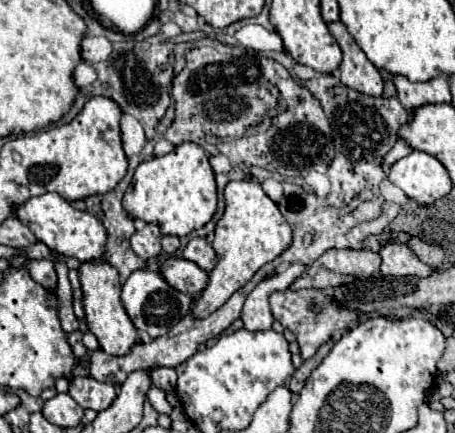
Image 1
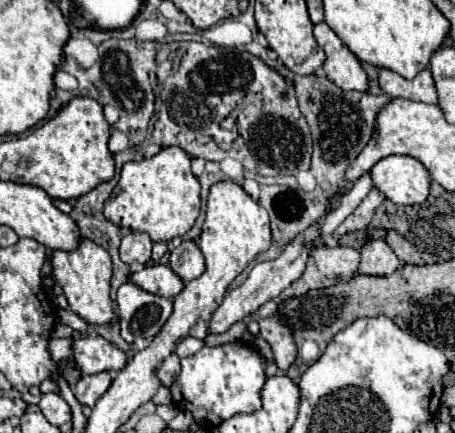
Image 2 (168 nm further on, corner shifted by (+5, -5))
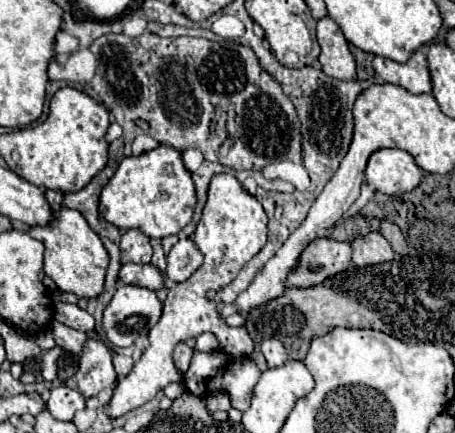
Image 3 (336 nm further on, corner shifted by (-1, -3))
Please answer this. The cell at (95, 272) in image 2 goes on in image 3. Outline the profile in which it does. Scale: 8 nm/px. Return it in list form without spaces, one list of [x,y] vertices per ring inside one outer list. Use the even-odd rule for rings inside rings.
[[[58,209],[54,211],[54,219],[46,227],[28,227],[26,229],[32,237],[44,243],[44,271],[52,281],[58,285],[58,289],[74,293],[82,299],[96,299],[104,291],[104,277],[108,269],[108,251],[104,249],[104,243],[100,237],[90,229],[88,221],[74,211],[74,209]]]

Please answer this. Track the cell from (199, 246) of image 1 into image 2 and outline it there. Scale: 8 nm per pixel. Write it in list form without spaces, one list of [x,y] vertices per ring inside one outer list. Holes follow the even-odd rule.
[[[182,241],[172,253],[170,253],[170,269],[182,279],[192,281],[204,271],[204,257],[198,251],[198,245],[194,241]]]

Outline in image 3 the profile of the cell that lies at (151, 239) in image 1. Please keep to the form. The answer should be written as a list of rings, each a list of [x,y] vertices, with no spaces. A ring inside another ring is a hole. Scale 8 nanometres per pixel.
[[[130,229],[130,231],[126,231],[122,235],[120,251],[122,251],[122,261],[150,263],[150,259],[152,259],[150,239],[142,231],[138,231],[138,229]]]

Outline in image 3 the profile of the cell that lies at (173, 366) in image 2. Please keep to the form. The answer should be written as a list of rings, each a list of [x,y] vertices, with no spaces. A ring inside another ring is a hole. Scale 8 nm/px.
[[[178,343],[176,349],[174,349],[174,365],[176,365],[176,369],[180,373],[186,373],[188,371],[190,359],[192,359],[192,349],[186,343]]]

